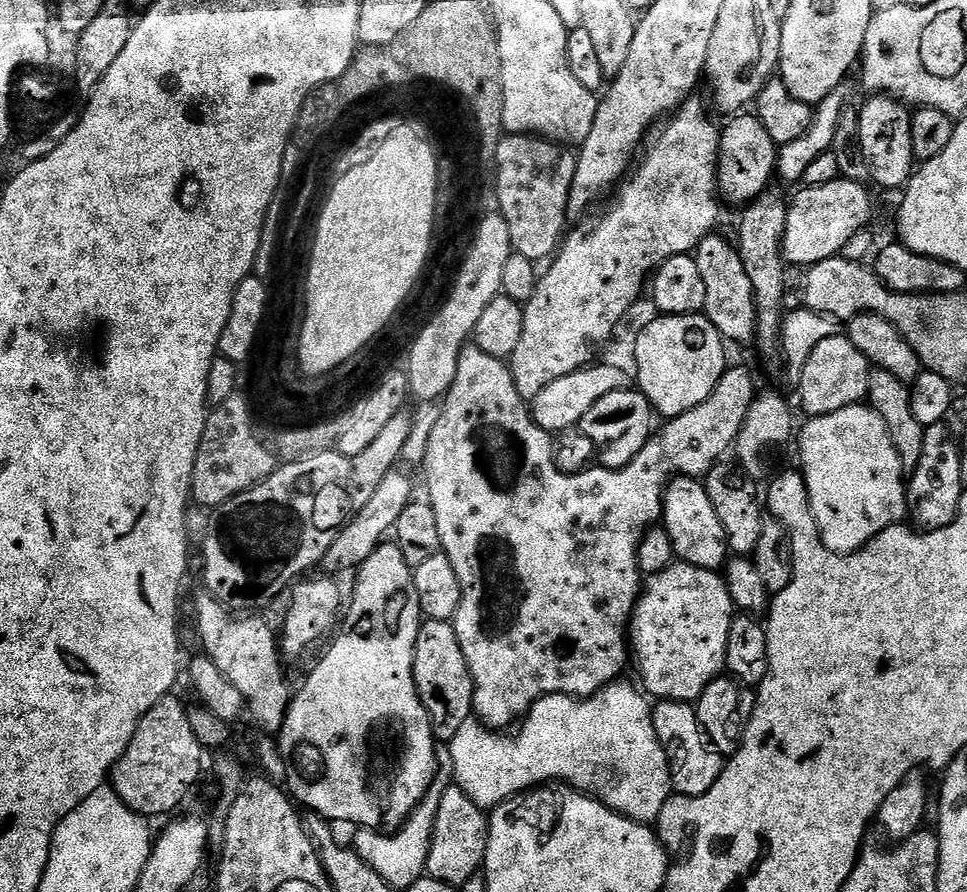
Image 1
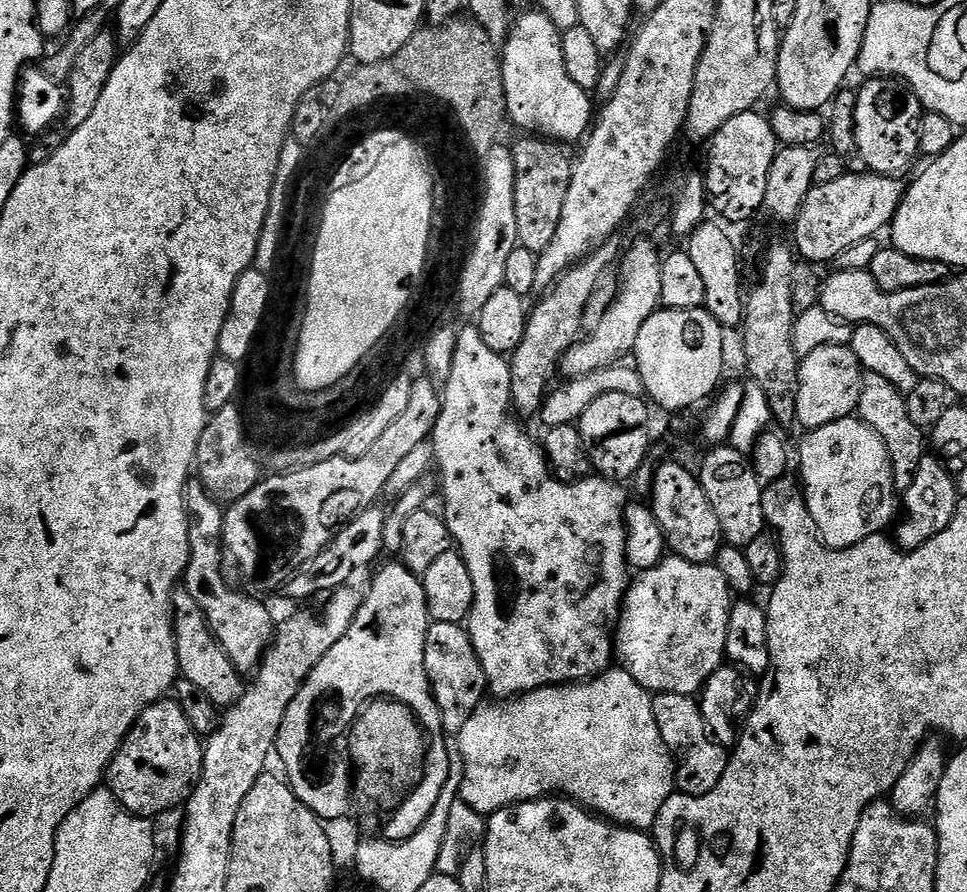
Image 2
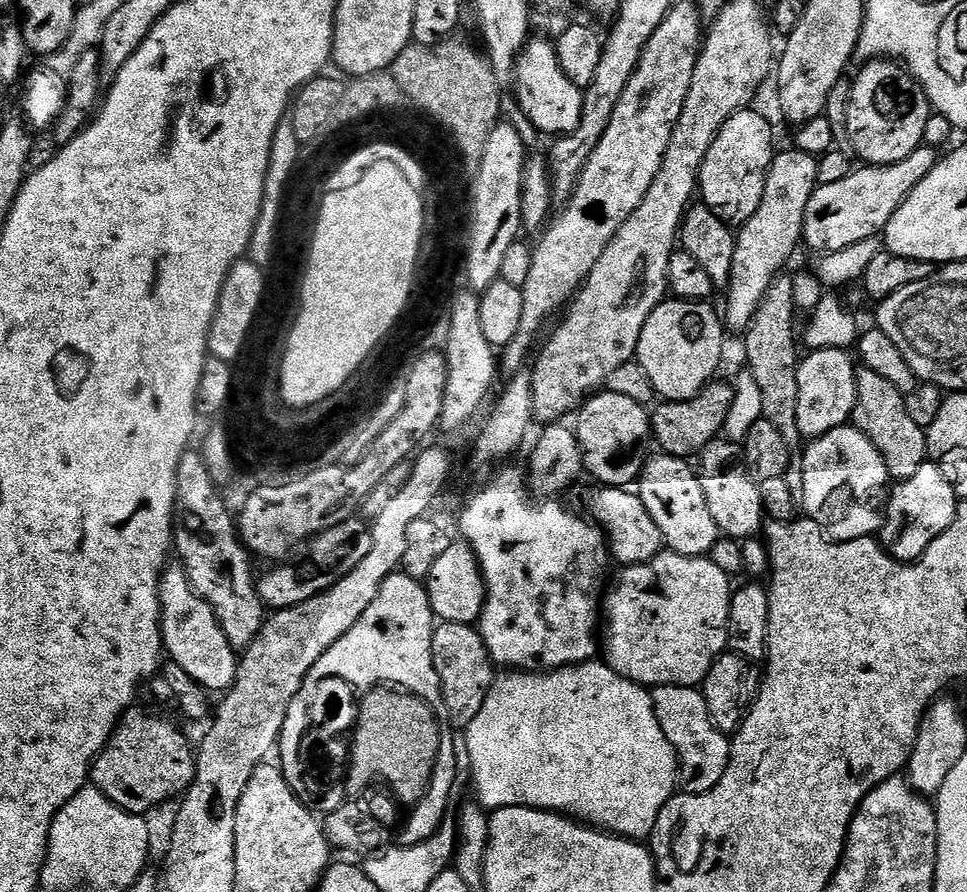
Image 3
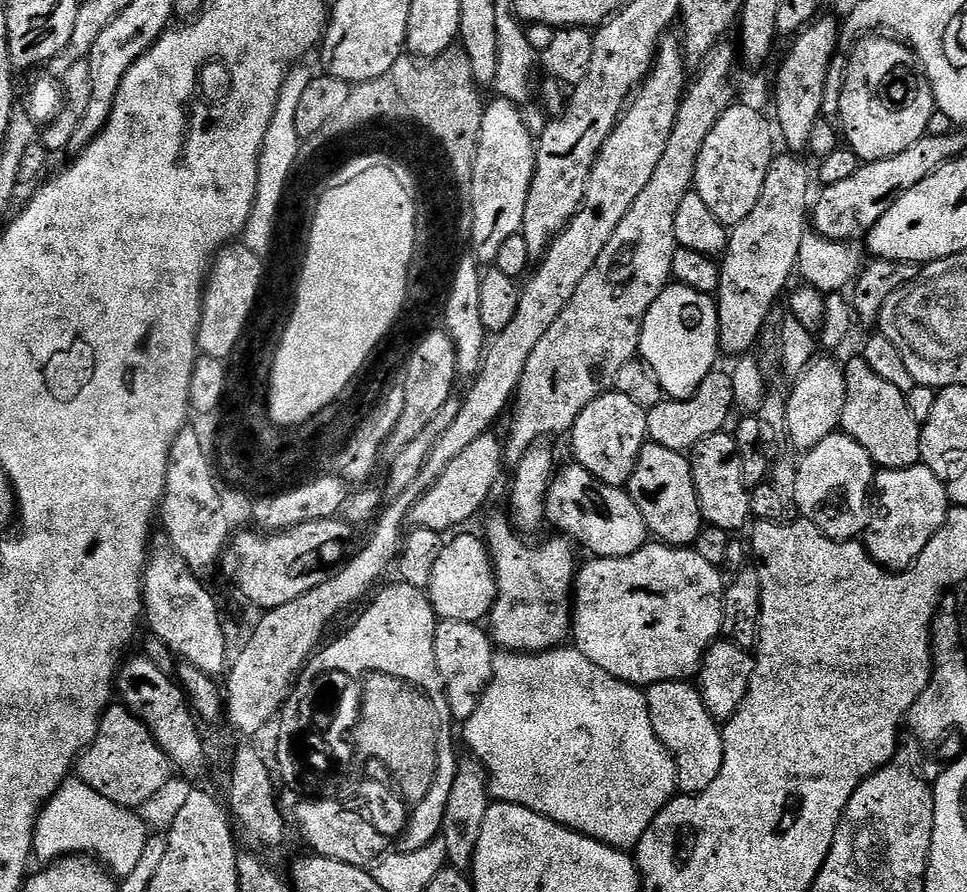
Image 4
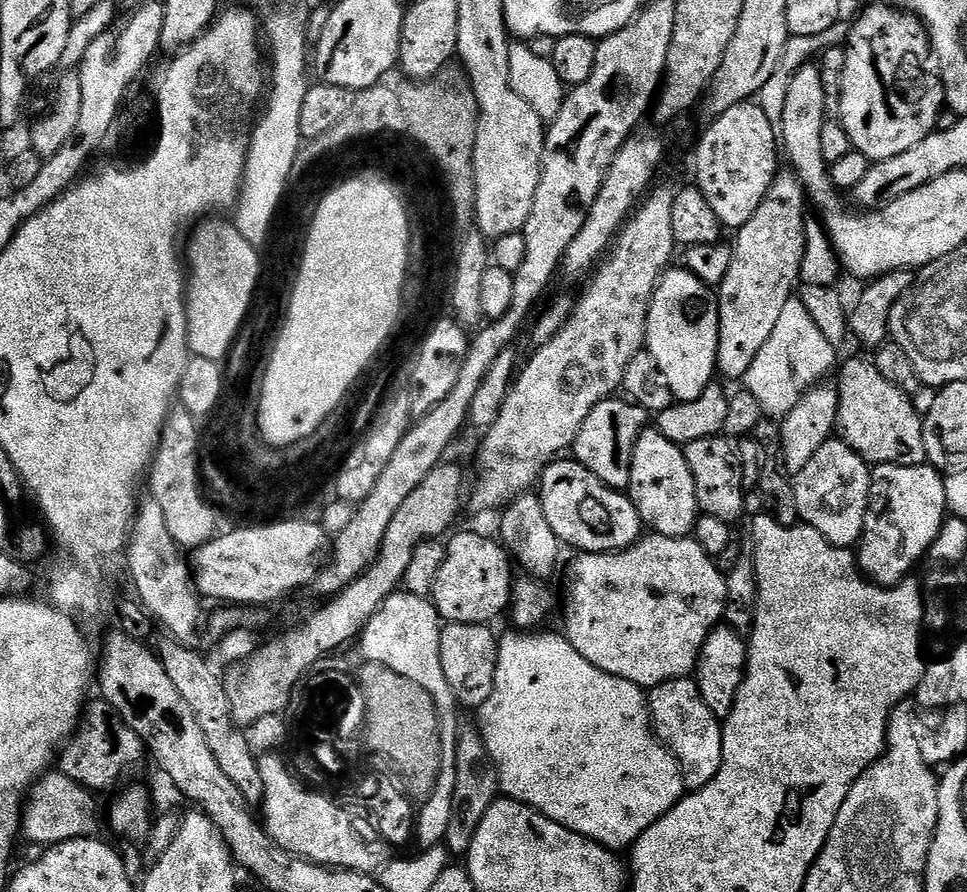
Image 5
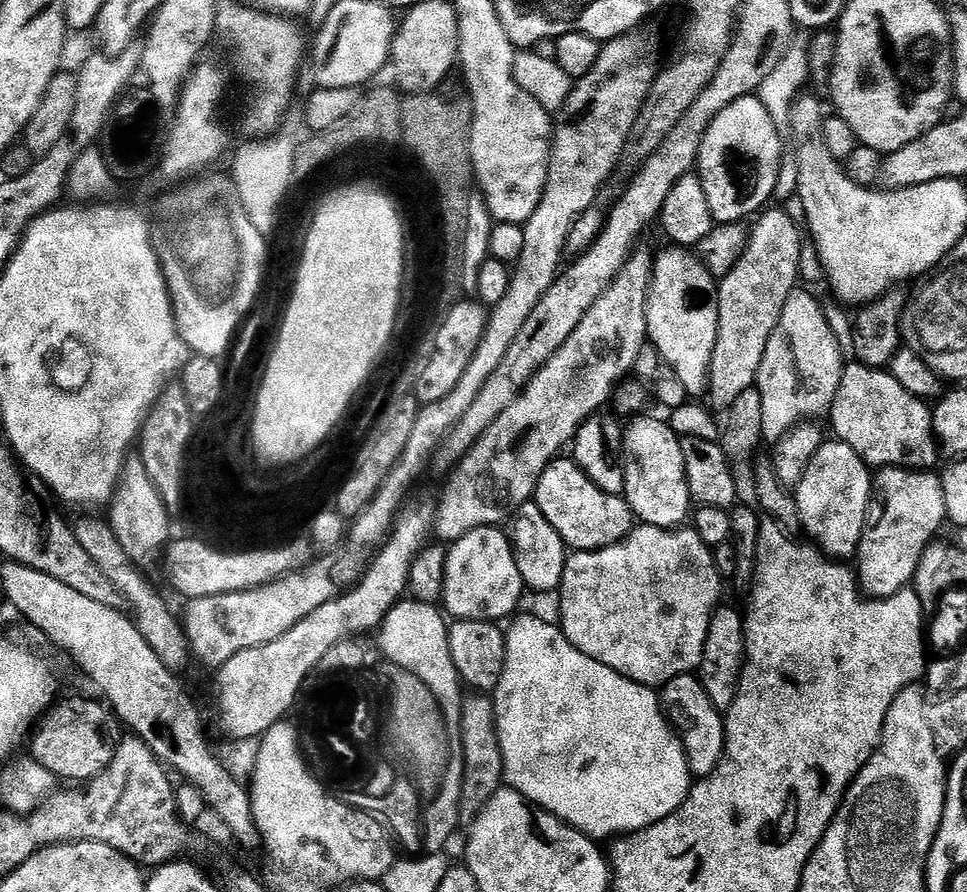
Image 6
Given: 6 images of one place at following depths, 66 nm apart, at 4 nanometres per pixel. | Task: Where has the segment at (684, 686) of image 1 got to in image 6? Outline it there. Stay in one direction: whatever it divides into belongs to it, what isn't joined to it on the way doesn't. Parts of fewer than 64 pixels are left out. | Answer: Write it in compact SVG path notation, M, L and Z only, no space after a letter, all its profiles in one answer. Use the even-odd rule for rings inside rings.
M641 523L614 546L601 548L599 552L573 551L558 589L558 624L568 641L582 650L582 654L594 658L594 662L602 662L602 666L610 666L648 688L659 689L666 682L699 669L712 616L722 604L722 577L716 569L713 549L704 545L695 530L684 531Z

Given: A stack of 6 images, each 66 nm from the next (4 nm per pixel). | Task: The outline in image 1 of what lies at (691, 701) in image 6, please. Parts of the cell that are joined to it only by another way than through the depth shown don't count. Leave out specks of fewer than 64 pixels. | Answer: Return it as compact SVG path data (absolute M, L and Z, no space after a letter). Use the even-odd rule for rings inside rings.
M661 700L653 707L652 721L668 755L673 789L682 796L701 796L710 791L722 774L726 757L708 741L695 707L683 700Z

